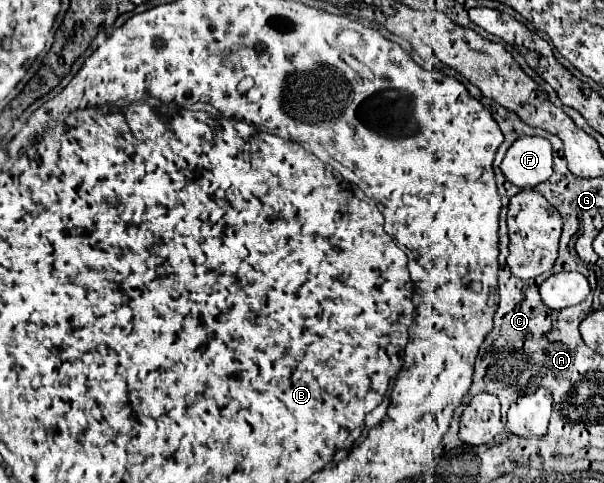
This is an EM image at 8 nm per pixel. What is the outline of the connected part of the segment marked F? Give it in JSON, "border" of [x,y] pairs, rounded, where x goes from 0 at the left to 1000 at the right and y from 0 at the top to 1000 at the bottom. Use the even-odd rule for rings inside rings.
{"border":[[[858,284],[831,333],[831,358],[854,387],[884,391],[914,362],[914,300],[901,284]]]}

